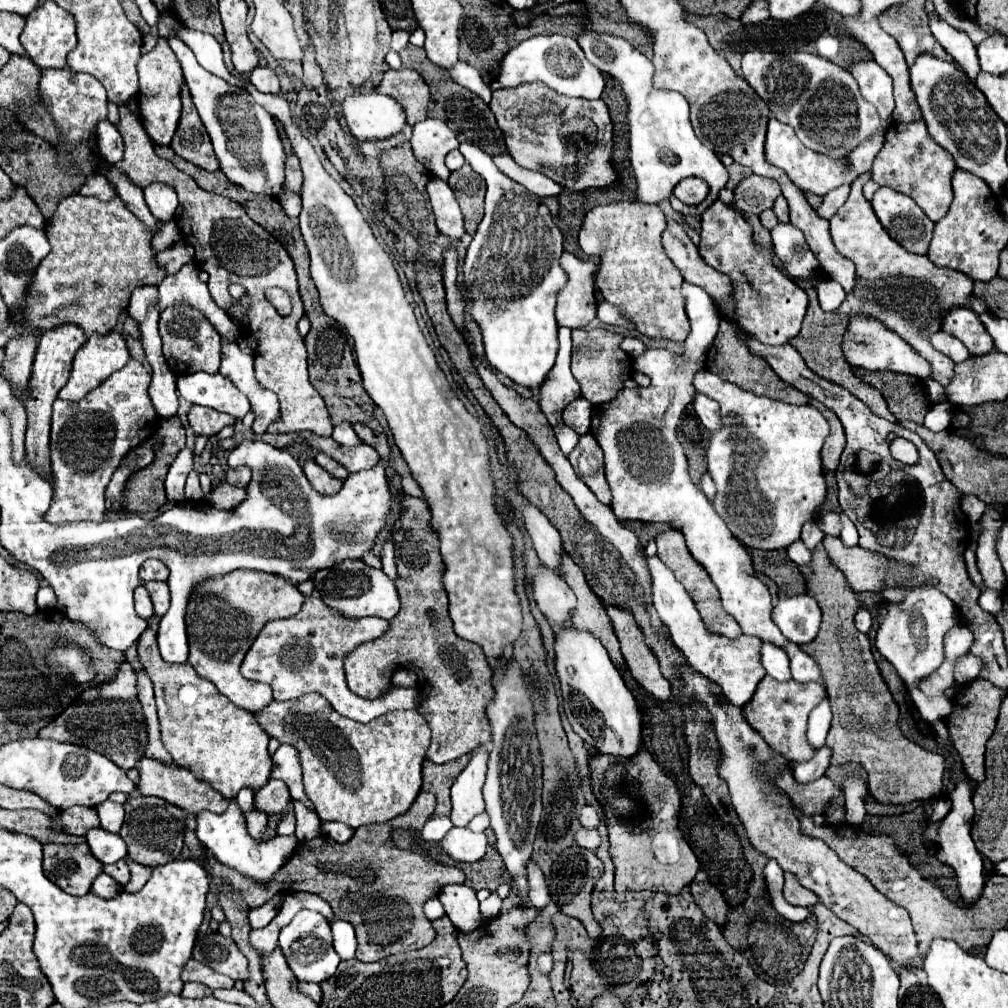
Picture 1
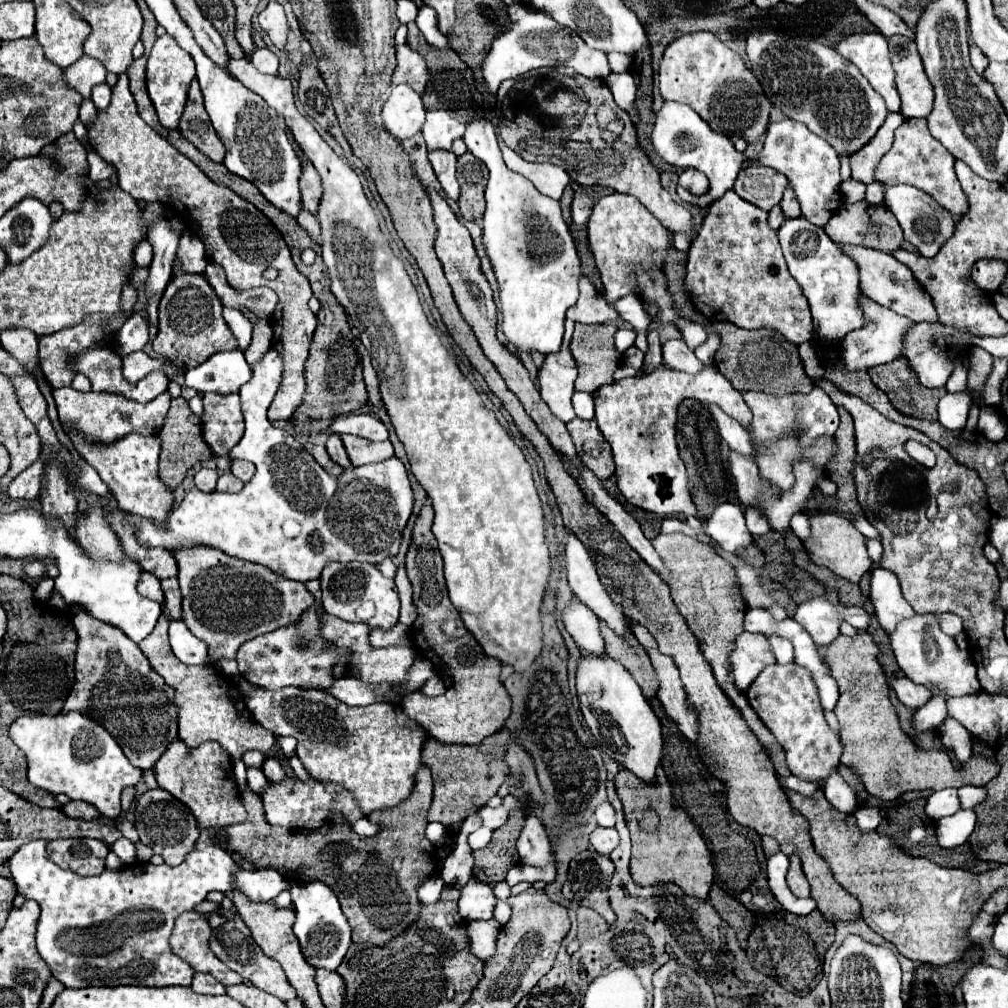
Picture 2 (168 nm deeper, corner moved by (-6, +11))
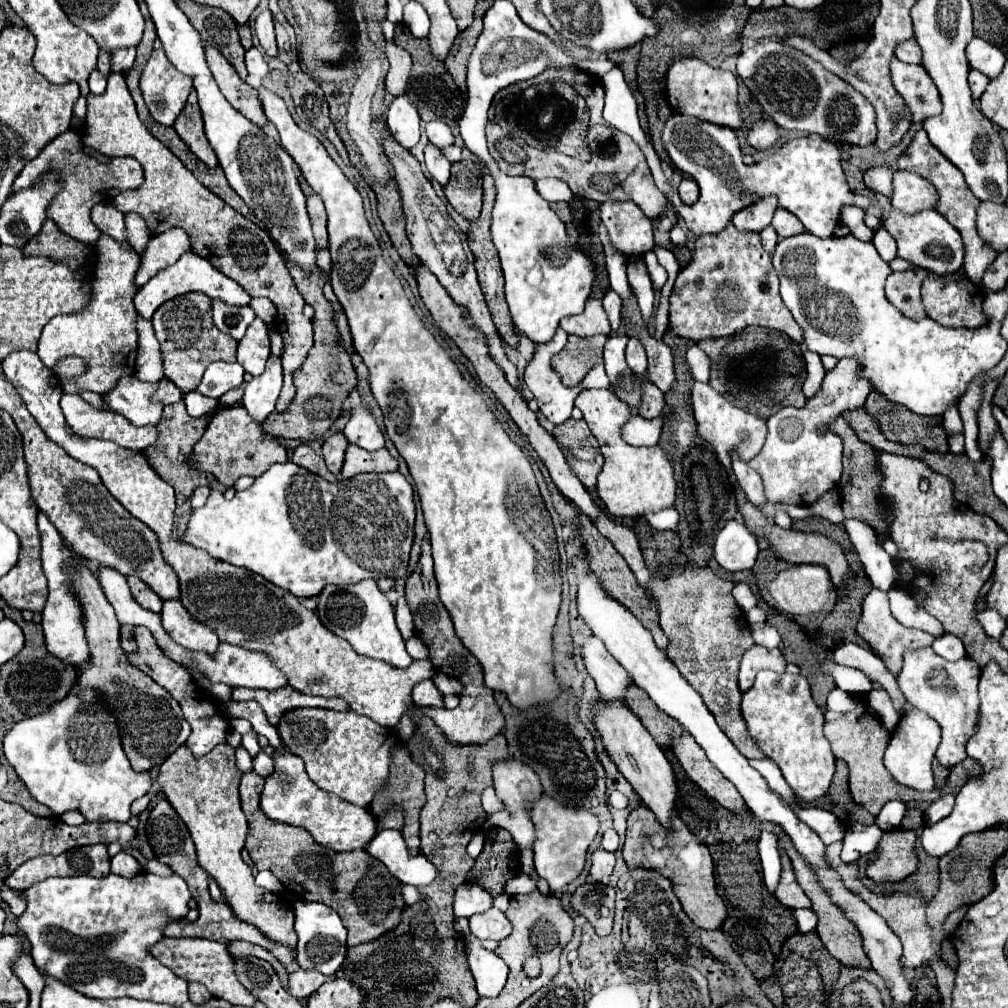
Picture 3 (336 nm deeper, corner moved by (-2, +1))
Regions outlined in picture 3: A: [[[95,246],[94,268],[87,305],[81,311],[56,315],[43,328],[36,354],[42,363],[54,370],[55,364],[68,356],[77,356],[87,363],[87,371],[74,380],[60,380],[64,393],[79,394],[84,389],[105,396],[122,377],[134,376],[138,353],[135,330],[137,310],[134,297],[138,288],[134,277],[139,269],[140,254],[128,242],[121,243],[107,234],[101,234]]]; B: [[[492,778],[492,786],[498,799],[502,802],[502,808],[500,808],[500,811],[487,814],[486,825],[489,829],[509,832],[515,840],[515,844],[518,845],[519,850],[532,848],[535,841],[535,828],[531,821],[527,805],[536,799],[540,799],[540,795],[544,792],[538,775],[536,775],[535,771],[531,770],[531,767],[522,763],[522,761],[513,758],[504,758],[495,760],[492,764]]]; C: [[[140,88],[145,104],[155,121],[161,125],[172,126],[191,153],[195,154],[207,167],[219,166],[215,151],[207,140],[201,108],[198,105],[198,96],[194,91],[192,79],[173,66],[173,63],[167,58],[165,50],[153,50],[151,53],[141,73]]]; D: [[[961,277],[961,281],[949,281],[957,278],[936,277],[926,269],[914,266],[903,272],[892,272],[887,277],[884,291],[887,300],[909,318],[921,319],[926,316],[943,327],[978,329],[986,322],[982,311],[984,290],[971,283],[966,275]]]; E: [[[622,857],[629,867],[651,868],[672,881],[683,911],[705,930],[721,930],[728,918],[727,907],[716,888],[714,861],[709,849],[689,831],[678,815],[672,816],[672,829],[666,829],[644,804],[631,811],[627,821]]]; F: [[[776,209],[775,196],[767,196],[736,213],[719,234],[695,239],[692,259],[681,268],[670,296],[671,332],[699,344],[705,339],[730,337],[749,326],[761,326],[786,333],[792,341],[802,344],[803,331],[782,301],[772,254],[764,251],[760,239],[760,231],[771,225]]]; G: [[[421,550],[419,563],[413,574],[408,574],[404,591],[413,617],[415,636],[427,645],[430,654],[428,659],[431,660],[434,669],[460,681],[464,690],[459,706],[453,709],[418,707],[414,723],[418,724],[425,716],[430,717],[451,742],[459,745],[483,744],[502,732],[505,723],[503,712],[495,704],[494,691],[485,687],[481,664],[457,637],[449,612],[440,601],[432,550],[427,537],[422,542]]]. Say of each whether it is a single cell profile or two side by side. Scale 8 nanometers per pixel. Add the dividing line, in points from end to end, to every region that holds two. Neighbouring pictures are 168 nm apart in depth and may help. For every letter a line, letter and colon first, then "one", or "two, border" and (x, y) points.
A: one
B: one
C: two, border (193, 90), (188, 94), (186, 103), (172, 123), (172, 126)
D: two, border (930, 275), (922, 281), (919, 292), (920, 302), (926, 315)
E: one
F: two, border (732, 222), (737, 229), (743, 232), (754, 231), (759, 233)
G: one

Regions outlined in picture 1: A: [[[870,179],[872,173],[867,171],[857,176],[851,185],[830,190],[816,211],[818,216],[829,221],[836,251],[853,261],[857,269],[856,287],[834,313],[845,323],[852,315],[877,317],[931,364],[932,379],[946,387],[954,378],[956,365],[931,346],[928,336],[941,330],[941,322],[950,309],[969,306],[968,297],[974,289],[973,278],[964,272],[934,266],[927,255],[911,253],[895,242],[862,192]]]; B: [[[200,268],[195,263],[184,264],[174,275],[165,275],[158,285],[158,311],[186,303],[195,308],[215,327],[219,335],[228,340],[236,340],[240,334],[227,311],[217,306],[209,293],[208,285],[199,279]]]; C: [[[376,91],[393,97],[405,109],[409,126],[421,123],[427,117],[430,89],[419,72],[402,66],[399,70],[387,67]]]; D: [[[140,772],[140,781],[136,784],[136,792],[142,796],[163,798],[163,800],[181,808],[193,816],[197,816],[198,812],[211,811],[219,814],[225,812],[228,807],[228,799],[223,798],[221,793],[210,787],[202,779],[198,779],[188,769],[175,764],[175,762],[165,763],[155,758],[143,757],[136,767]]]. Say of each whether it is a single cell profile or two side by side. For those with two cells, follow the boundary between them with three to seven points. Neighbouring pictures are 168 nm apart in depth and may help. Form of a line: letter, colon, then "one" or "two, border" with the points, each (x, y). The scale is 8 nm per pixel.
A: two, border (850, 185), (845, 201), (827, 220)
B: one
C: one
D: one

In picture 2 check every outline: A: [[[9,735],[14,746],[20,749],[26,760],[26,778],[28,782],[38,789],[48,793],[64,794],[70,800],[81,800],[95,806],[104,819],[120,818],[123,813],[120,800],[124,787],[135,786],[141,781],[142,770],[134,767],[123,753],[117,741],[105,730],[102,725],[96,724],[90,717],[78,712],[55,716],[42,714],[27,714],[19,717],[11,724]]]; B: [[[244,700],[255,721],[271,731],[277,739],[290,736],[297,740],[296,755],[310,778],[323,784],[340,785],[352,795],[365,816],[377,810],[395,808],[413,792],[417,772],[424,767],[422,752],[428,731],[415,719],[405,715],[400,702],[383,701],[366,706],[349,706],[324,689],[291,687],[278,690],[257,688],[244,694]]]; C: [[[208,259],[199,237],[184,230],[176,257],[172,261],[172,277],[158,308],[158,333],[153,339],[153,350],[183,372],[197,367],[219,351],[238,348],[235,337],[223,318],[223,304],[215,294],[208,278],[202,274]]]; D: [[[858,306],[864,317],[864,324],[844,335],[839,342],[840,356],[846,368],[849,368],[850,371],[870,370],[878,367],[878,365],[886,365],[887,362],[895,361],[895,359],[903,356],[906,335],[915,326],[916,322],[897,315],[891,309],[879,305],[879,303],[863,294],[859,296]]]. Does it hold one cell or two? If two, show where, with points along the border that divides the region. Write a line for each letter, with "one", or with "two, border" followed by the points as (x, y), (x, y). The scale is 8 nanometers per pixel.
A: one
B: one
C: two, border (177, 255), (183, 269), (201, 274)
D: one

